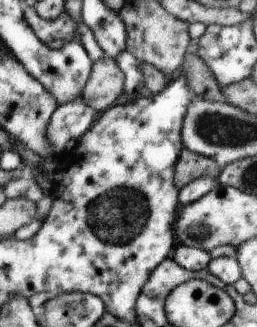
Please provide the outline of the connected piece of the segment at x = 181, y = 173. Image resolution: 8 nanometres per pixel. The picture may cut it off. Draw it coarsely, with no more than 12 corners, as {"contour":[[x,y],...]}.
{"contour":[[182,149],[174,168],[174,184],[182,189],[220,168],[211,157]]}

